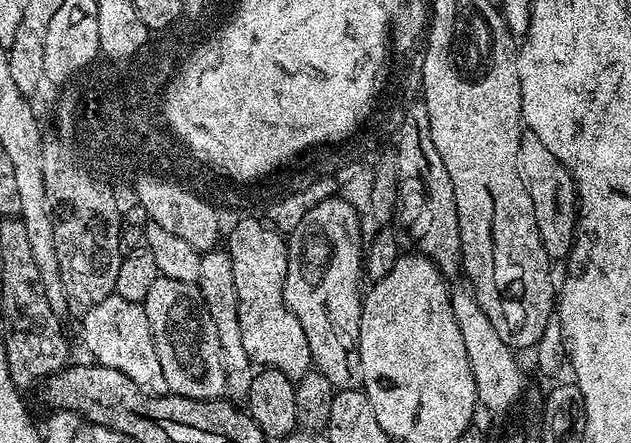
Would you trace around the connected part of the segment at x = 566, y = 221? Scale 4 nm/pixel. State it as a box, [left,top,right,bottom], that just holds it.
[518,130,578,260]

